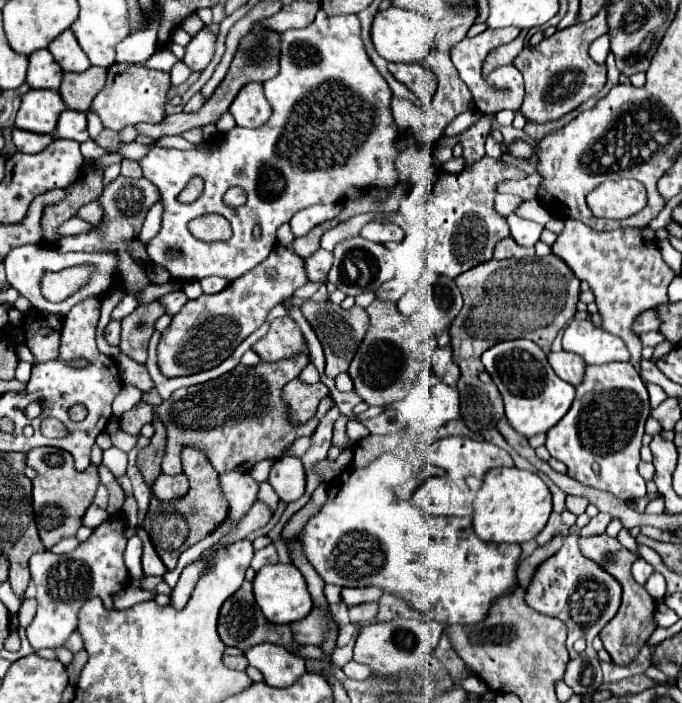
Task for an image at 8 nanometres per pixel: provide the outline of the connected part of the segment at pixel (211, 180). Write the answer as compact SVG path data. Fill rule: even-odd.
M320 9L314 23L310 23L308 27L282 33L280 73L264 83L264 93L268 97L268 103L272 105L272 117L264 127L234 127L216 139L216 149L214 145L206 151L178 151L154 147L144 159L140 159L144 177L150 179L156 187L160 187L164 205L162 229L146 245L148 259L154 265L168 269L172 279L190 281L218 275L232 281L260 265L260 261L270 255L276 245L276 229L282 223L290 221L296 211L318 203L342 203L346 191L352 187L394 187L398 181L394 161L400 155L400 129L394 123L390 111L392 91L366 55L360 37L360 21L356 15L330 17ZM192 177L202 177L204 191L194 203L180 205L176 197L190 183ZM230 187L242 187L248 193L248 201L242 207L228 207L224 203L222 197ZM206 213L218 213L226 217L232 227L232 239L204 243L192 237L186 227L188 221ZM256 227L260 229L260 237L254 237ZM168 249L178 249L182 255L178 259L168 259Z

